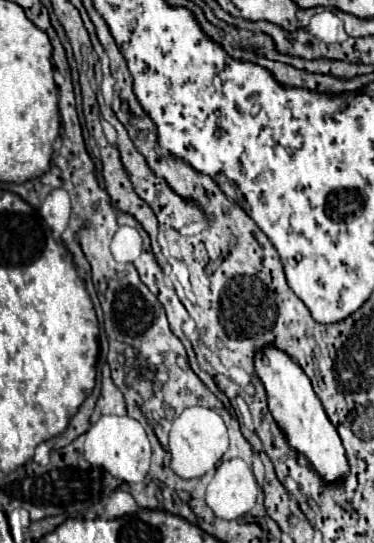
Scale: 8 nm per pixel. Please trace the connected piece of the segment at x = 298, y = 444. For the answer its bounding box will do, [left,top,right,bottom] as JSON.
[255,348,349,486]

